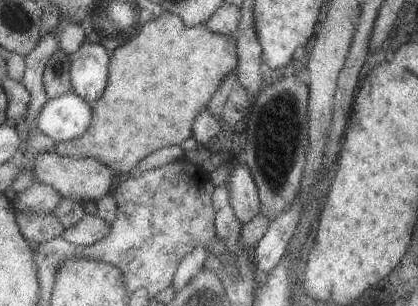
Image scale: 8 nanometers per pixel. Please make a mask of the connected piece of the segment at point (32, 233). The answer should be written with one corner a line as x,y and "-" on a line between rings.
16,215
16,223
20,227
20,235
34,247
40,243
48,243
62,235
64,225
54,215

